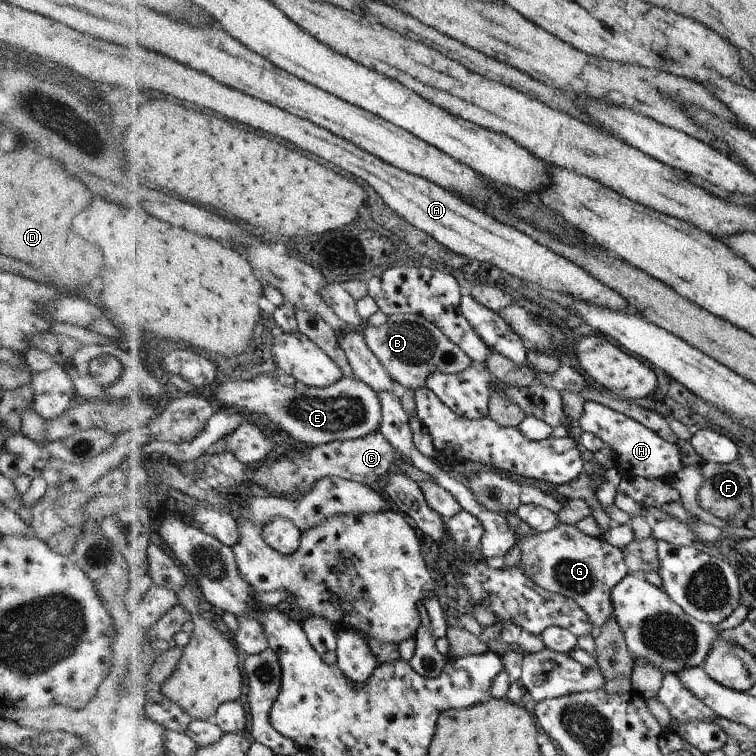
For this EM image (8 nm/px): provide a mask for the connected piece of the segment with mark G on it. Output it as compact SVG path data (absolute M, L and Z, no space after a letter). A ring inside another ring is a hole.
M561 523L543 533L516 535L516 540L522 553L522 571L538 586L542 586L542 590L550 590L572 598L590 616L590 622L593 623L597 635L614 612L612 589L630 574L625 563L624 551L608 544L599 535L588 536L580 532L575 525Z

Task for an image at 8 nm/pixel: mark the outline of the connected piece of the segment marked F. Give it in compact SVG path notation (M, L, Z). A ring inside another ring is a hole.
M677 440L677 442L678 448L682 450L683 464L685 466L698 466L702 476L704 476L704 484L698 490L697 496L700 506L712 514L715 519L720 518L720 520L744 524L752 516L754 510L749 478L746 476L744 466L738 462L730 464L704 463L701 457L695 453L689 440Z

